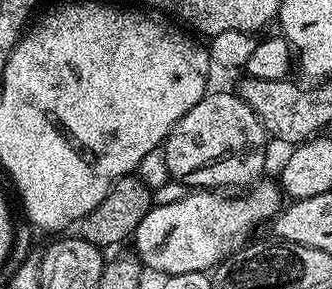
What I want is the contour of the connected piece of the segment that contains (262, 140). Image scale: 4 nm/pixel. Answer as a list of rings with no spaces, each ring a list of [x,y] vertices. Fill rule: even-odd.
[[[208,92],[170,129],[161,152],[171,179],[190,188],[213,191],[226,188],[222,186],[249,188],[266,166],[266,142],[264,124],[243,98],[234,92]]]

